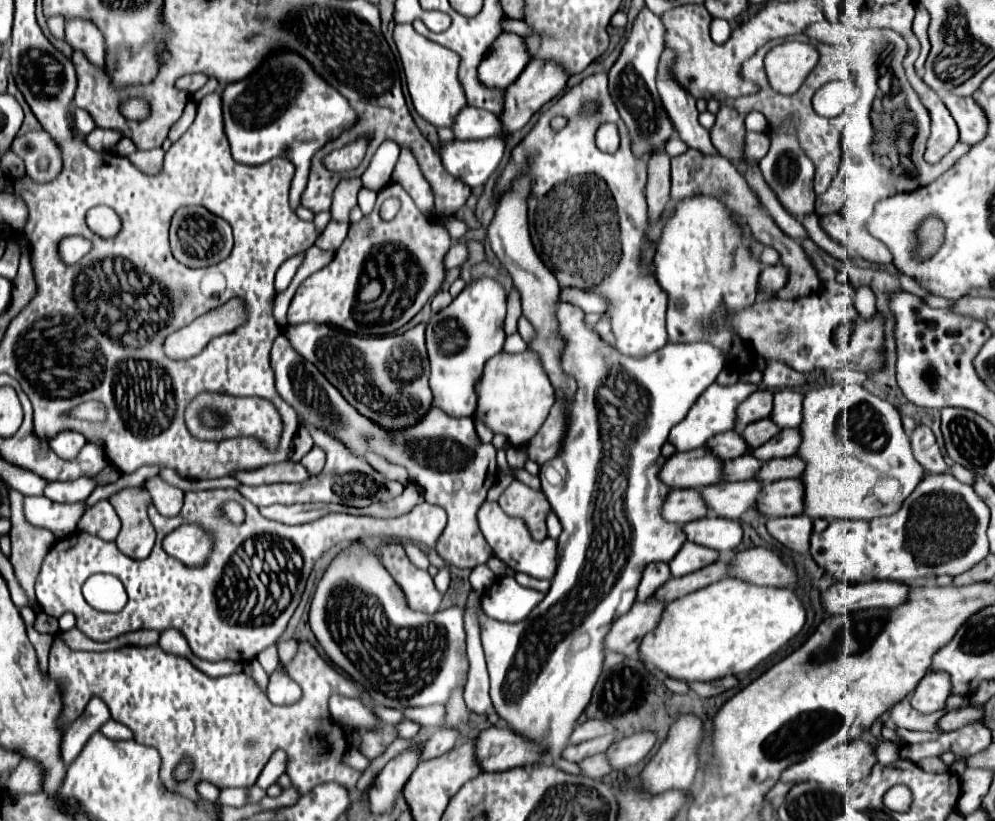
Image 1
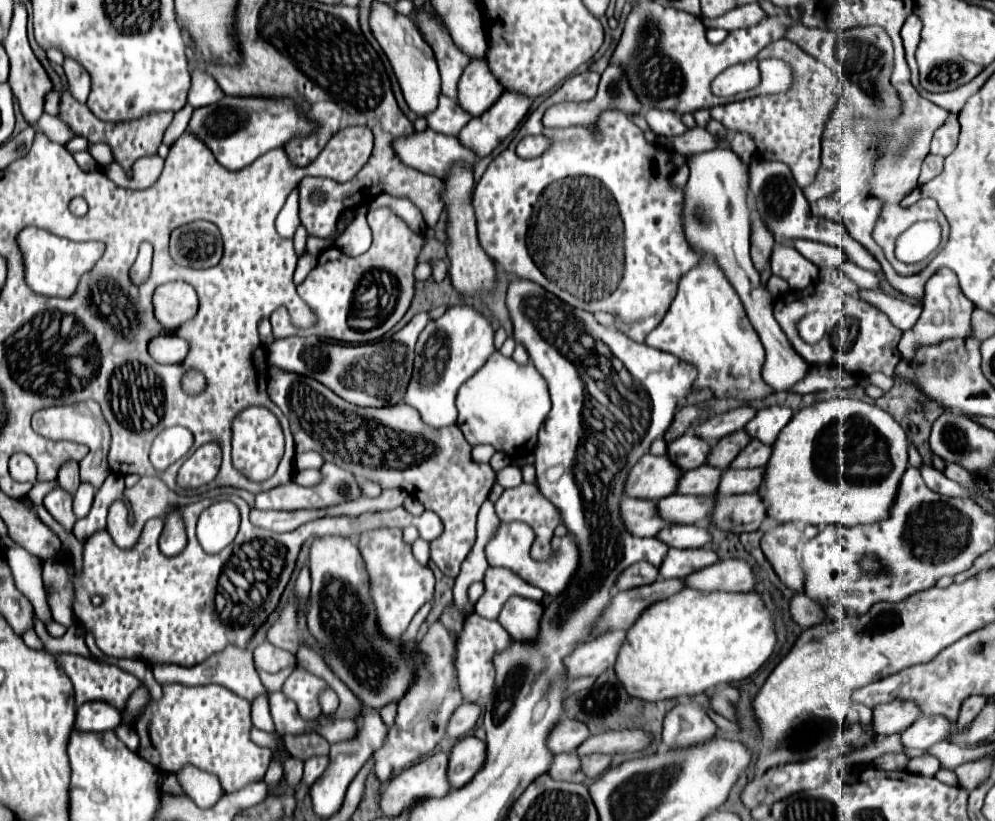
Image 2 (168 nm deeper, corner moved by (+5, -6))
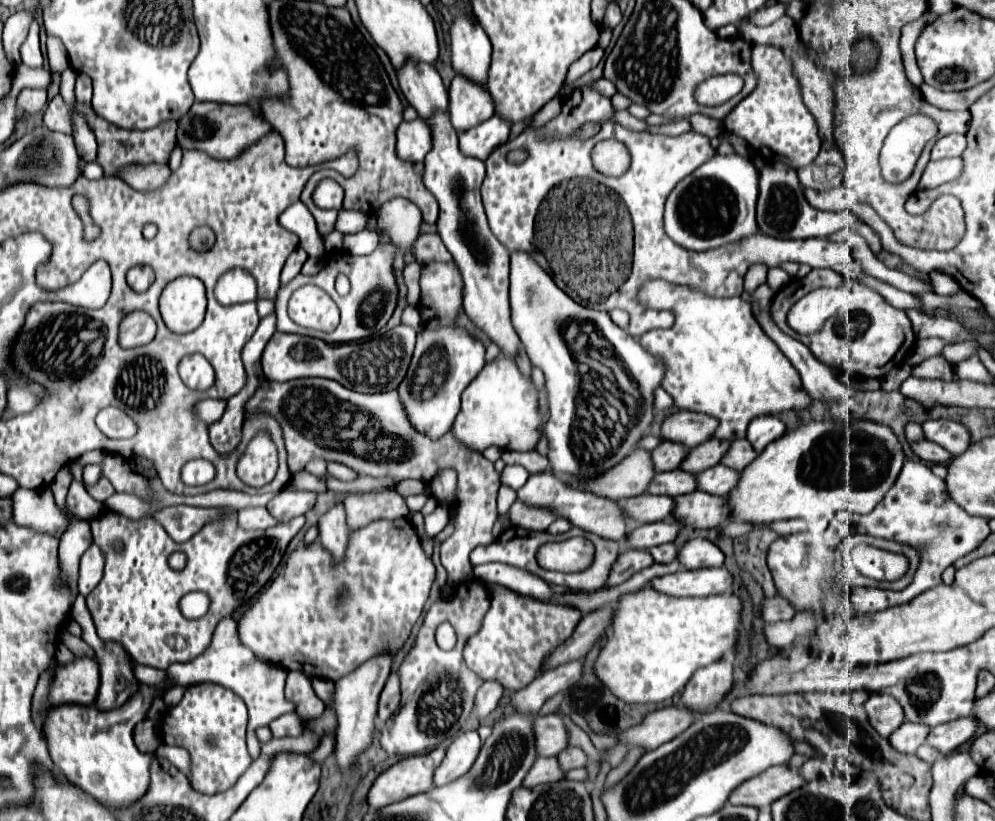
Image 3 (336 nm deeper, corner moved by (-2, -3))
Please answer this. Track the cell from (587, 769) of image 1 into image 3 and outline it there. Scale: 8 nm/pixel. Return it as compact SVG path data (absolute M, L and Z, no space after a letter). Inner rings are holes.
M536 758L536 764L532 764L532 770L528 770L528 778L524 778L526 788L534 788L538 784L556 782L564 776L564 772L558 766L556 758Z

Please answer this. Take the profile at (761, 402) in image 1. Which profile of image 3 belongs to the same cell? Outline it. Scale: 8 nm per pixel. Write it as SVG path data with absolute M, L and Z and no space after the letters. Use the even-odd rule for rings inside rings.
M674 412L664 418L660 426L660 438L678 442L684 448L692 450L698 444L706 442L716 430L716 426L718 420L712 416L698 414L698 412Z

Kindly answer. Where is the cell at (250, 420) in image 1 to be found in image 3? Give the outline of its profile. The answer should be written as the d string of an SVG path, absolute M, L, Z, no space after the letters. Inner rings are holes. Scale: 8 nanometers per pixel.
M260 432L246 448L246 454L238 462L238 476L248 486L268 484L278 470L276 446L266 432Z

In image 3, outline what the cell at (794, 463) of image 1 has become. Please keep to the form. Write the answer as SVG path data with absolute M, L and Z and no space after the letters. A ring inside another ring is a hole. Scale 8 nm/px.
M716 464L716 466L696 474L696 482L700 482L700 490L704 490L708 494L726 496L736 486L738 476L740 476L738 470L732 470L732 468L726 468L722 464Z

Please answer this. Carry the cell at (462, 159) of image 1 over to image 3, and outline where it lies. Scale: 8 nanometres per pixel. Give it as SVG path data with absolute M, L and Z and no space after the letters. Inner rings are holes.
M424 120L402 122L396 130L396 152L402 160L422 162L432 146L432 134Z

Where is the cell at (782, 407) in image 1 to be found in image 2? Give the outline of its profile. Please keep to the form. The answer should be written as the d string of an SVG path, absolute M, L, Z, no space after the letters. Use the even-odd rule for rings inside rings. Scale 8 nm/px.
M779 405L765 407L745 425L745 429L755 439L759 439L767 445L773 445L781 433L781 429L791 421L791 417L793 417L793 411L789 407L779 407Z

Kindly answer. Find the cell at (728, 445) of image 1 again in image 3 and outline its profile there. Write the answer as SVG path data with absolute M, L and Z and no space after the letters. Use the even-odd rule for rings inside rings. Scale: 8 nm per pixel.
M660 442L650 454L652 454L652 464L656 466L658 472L664 470L676 470L680 466L680 462L684 460L688 450L684 450L682 444L676 442Z

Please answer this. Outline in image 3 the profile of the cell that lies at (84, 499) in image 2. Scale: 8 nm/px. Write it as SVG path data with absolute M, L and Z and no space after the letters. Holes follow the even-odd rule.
M86 464L86 466L82 466L82 476L84 476L86 484L94 484L100 478L100 474L102 474L102 470L100 470L98 464Z

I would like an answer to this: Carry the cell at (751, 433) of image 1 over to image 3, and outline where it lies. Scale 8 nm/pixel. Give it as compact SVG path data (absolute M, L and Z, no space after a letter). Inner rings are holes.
M726 440L702 442L700 446L696 446L688 452L688 458L684 458L680 470L688 470L690 474L696 474L696 472L702 472L706 468L712 468L726 454L728 446L730 446L730 442L726 442Z

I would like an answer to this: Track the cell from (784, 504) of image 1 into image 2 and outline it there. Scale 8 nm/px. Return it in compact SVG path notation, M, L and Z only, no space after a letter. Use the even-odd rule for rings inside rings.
M757 493L717 497L713 523L723 531L757 531L767 519L767 503Z

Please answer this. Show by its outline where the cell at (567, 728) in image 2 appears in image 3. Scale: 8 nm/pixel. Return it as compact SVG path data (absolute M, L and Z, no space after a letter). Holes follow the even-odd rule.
M536 716L536 752L538 756L556 756L568 746L568 732L560 716Z

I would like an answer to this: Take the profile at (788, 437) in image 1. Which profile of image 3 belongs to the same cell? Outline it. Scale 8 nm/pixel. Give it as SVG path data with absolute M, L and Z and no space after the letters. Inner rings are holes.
M734 440L728 448L728 454L720 460L720 464L732 468L732 470L744 470L758 454L752 450L748 440Z

